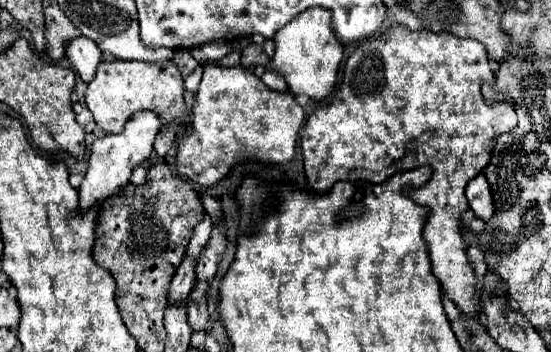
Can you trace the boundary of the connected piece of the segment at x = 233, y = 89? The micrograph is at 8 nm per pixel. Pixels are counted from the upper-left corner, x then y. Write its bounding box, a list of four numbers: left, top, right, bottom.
[176,65,304,187]

